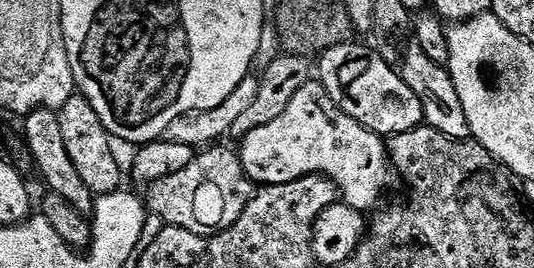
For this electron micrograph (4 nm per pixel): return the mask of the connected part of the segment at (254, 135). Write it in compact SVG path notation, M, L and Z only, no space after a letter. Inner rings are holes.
M312 79L304 87L300 87L300 91L296 91L296 95L292 95L292 103L288 103L288 107L280 114L277 119L272 119L272 123L264 123L264 127L256 127L255 131L246 133L242 138L242 145L238 147L238 154L241 159L241 165L245 169L245 173L250 177L250 180L256 185L279 185L280 183L292 183L301 177L312 177L321 175L327 177L329 181L333 181L338 187L341 200L348 207L361 211L368 211L382 197L382 192L386 189L386 176L392 173L391 166L388 164L388 145L379 134L373 133L371 129L365 129L356 119L352 119L344 111L338 109L338 104L335 103L328 95L328 91L324 86L319 84L317 80Z

